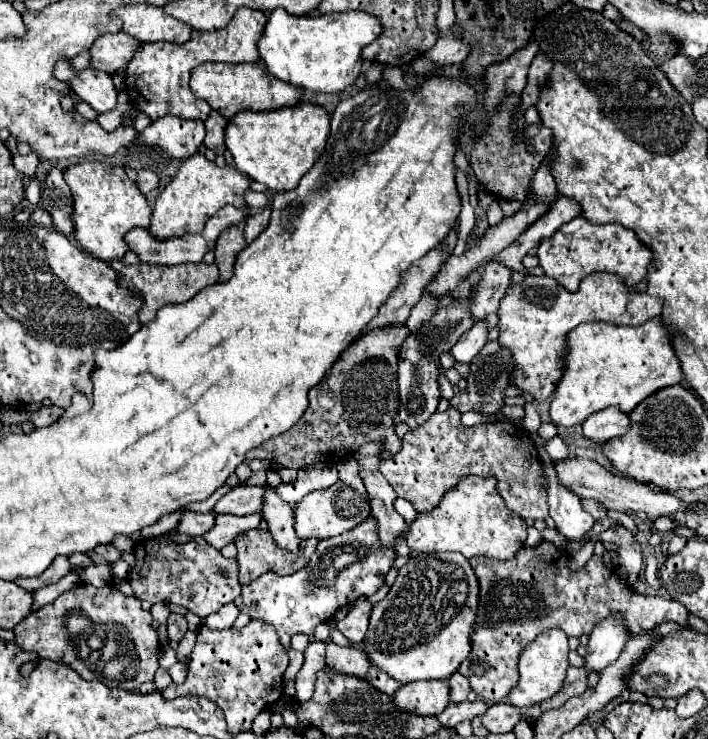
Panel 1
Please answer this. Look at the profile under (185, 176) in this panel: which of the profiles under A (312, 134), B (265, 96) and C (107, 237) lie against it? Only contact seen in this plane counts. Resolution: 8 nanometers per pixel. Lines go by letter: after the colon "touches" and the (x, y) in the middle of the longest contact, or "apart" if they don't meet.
A: touches (241, 172)
B: apart
C: touches (151, 217)

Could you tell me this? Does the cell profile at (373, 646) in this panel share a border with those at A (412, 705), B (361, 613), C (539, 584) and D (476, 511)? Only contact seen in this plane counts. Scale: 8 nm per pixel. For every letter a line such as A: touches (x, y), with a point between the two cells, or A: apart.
A: touches (424, 679)
B: touches (368, 622)
C: touches (475, 612)
D: touches (443, 551)

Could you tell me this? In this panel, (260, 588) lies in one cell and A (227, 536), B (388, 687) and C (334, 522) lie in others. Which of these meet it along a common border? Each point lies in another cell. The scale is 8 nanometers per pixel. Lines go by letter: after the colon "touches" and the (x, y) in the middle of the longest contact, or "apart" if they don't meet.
A: apart
B: apart
C: touches (345, 531)

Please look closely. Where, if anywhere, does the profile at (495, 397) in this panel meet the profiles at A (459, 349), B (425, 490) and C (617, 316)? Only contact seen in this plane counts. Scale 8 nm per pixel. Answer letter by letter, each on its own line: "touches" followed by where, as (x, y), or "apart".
A: touches (477, 353)
B: touches (456, 408)
C: touches (511, 357)

